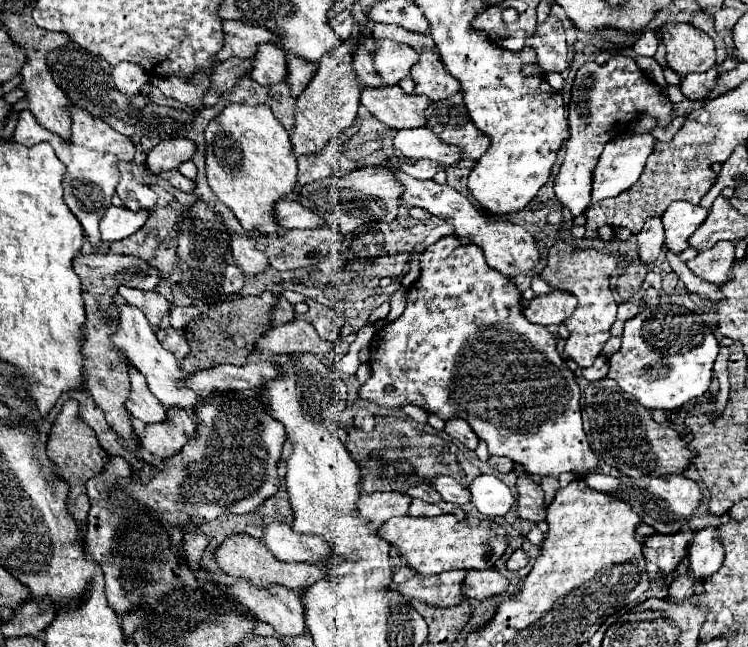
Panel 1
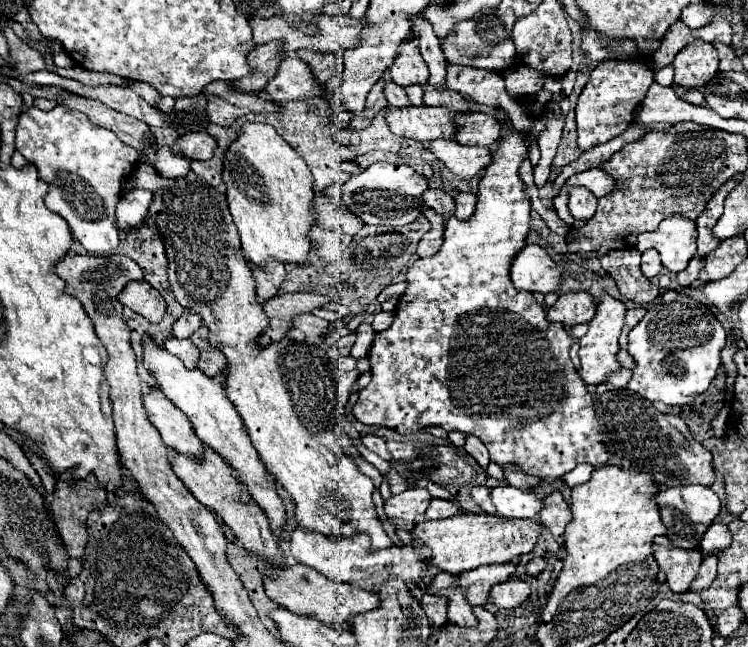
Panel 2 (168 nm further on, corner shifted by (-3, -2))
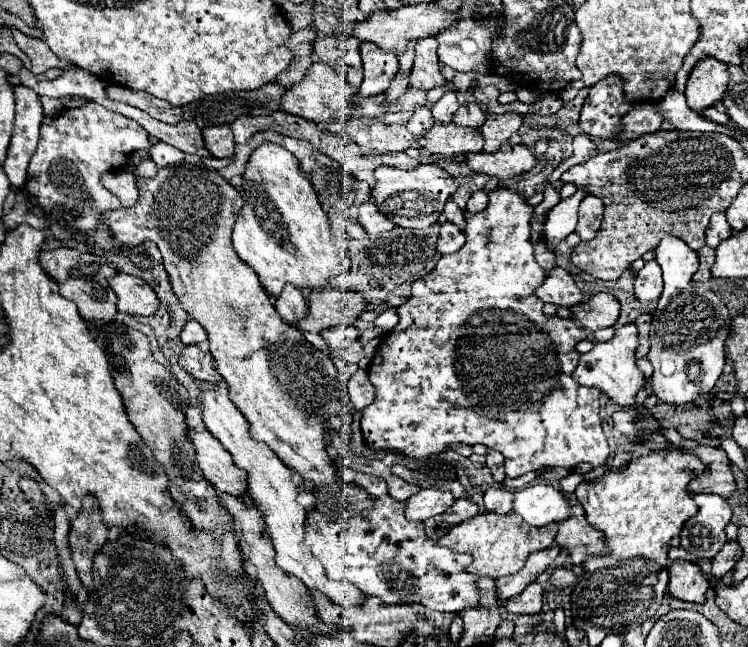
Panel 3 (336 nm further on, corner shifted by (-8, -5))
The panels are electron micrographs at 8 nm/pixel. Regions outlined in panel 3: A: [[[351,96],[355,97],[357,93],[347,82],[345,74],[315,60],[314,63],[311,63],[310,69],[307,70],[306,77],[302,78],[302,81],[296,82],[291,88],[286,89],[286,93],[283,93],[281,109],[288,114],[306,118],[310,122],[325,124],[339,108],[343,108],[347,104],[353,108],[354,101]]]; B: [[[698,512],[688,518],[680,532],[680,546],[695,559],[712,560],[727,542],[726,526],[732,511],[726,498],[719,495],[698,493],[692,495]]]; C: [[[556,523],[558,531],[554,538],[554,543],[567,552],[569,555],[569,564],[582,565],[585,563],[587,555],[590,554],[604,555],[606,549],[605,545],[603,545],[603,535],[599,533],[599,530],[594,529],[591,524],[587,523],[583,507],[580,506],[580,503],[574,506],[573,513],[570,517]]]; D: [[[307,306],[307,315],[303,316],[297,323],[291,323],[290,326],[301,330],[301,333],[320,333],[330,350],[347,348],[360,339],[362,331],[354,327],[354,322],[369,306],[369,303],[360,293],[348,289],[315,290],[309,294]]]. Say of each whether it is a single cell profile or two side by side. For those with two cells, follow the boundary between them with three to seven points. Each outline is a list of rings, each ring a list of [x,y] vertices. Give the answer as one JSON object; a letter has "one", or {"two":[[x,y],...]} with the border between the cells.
{"A":"one","B":"one","C":"one","D":{"two":[[353,325],[330,325],[320,333]]}}

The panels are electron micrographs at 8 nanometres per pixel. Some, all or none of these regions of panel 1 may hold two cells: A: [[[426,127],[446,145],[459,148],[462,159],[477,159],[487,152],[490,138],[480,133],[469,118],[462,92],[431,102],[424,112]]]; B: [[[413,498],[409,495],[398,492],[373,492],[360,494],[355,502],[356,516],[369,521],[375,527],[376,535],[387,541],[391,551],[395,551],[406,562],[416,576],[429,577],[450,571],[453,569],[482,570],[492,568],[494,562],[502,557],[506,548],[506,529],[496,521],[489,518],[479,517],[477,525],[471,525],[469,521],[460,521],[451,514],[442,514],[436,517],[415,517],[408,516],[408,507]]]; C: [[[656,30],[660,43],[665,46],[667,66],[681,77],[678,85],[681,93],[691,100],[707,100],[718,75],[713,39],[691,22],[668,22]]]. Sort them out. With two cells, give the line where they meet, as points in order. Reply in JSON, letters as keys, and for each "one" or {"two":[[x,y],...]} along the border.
{"A":"one","B":{"two":[[406,515],[391,516],[375,527]]},"C":{"two":[[715,66],[703,72],[688,72],[681,77]]}}

